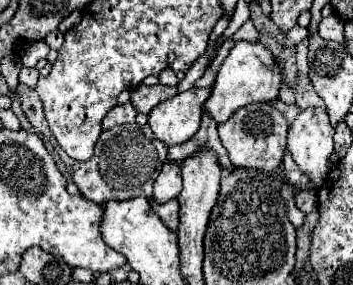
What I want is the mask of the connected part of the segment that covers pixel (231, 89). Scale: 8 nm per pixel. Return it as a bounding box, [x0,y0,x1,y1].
[202,41,282,125]

